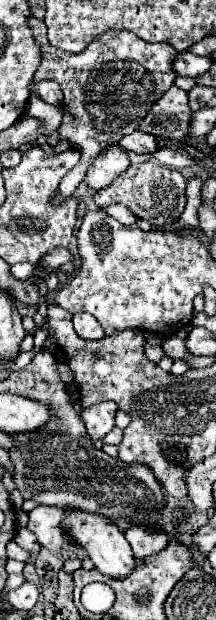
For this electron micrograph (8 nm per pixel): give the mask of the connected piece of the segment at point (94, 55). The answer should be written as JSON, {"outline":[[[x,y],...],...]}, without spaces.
{"outline":[[[31,16],[29,28],[41,48],[41,66],[35,72],[35,80],[39,82],[53,78],[61,84],[65,94],[61,140],[67,138],[81,154],[79,164],[67,172],[55,196],[51,198],[51,204],[57,208],[75,192],[95,158],[123,136],[135,132],[141,120],[147,116],[149,108],[173,86],[177,78],[177,72],[173,70],[177,52],[171,44],[165,42],[145,42],[135,32],[105,32],[103,36],[97,36],[83,52],[71,54],[49,44],[47,26],[43,20]]]}

